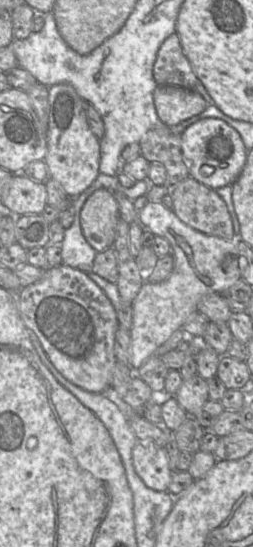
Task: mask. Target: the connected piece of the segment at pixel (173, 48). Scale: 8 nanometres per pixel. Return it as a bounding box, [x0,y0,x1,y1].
[153,33,201,89]

